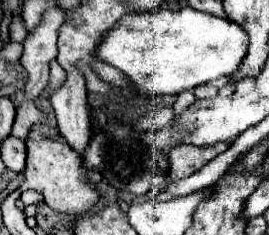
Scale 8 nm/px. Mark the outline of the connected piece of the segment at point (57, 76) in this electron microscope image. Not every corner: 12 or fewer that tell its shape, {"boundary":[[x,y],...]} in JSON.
{"boundary":[[56,59],[50,63],[50,83],[46,91],[54,91],[66,79]]}

